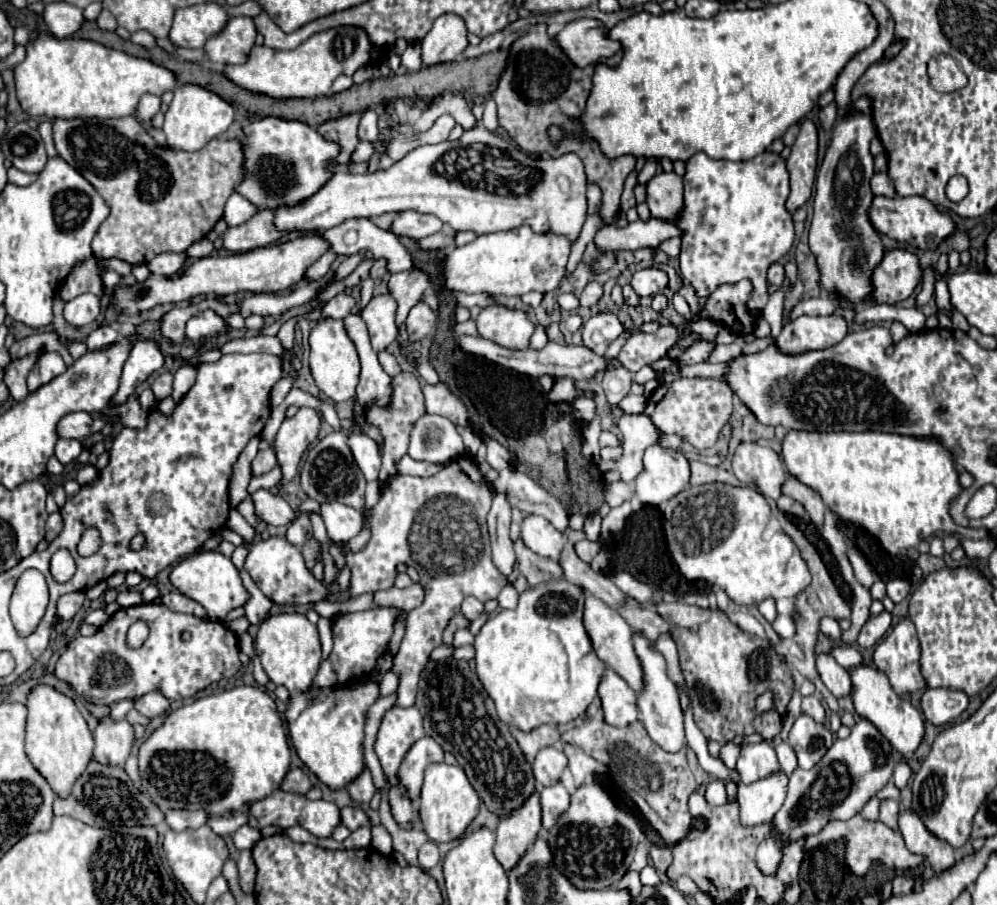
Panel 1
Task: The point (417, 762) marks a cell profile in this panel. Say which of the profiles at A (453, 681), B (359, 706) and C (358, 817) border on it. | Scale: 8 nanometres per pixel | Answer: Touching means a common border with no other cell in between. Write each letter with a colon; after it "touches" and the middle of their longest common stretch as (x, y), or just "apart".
A: touches (437, 742)
B: apart
C: apart

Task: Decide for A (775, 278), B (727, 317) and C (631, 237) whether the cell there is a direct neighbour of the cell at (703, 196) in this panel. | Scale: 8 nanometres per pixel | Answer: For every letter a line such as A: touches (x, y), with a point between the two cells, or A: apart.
A: touches (767, 271)
B: touches (735, 282)
C: touches (681, 229)

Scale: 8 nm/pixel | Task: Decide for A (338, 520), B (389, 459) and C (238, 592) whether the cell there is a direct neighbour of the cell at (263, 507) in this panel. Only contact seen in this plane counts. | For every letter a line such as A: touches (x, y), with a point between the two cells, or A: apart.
A: apart
B: apart
C: apart

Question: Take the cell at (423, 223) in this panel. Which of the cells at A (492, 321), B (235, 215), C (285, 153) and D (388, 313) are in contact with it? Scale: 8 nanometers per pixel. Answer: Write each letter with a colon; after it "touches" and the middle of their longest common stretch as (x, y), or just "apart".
A: apart
B: apart
C: apart
D: apart

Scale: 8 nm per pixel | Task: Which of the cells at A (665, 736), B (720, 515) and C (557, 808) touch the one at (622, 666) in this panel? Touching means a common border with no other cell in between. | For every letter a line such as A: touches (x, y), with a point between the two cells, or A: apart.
A: touches (641, 668)
B: apart
C: apart

